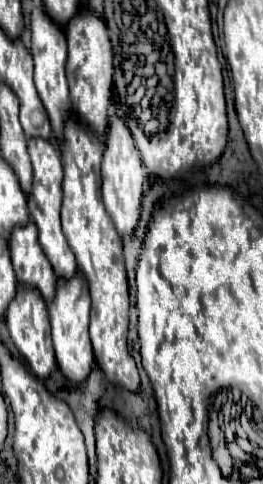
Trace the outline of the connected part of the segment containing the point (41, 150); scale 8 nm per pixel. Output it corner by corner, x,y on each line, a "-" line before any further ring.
29,139
27,151
33,163
33,187
29,197
29,213
39,227
39,243
51,261
57,275
71,279
77,273
77,261
73,259
73,251
69,243
65,243
65,235
61,231
61,181
63,181
63,169
61,169
61,153
51,141
45,139

